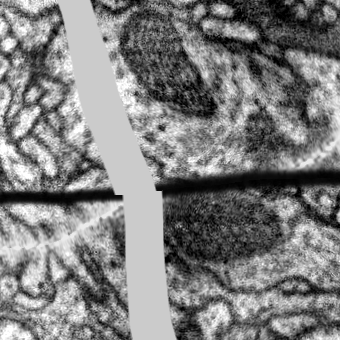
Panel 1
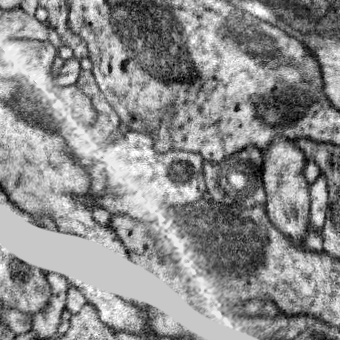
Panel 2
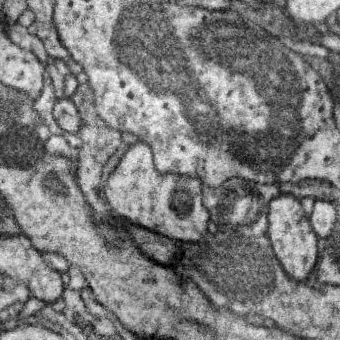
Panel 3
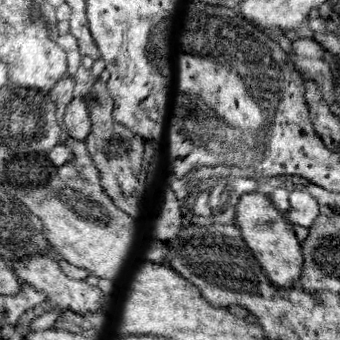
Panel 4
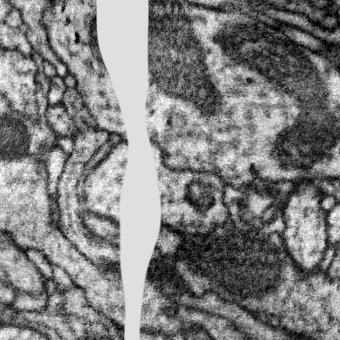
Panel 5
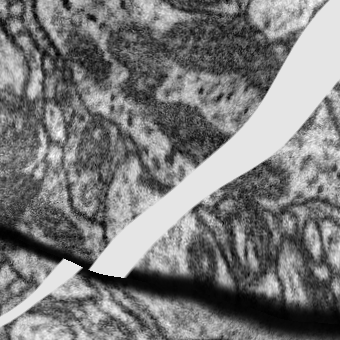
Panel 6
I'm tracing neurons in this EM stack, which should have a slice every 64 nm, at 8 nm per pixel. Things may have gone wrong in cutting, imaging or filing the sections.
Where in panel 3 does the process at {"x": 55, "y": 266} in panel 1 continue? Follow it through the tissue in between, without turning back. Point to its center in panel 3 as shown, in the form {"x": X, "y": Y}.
{"x": 77, "y": 281}

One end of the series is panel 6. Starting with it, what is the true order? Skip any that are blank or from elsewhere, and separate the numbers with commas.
6, 4, 3, 5, 2, 1

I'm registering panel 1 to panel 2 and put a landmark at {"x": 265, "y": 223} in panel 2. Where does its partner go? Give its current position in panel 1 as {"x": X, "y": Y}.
{"x": 295, "y": 214}

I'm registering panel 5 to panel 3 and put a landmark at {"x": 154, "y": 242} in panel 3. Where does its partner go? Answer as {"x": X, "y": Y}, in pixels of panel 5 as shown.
{"x": 172, "y": 241}

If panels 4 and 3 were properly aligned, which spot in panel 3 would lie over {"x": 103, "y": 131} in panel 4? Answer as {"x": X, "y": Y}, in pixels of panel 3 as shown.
{"x": 89, "y": 123}

